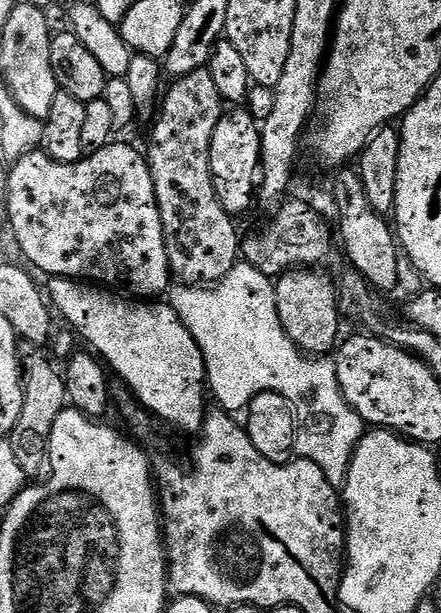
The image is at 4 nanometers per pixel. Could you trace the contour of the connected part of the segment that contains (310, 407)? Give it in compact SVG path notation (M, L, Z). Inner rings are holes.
M240 262L233 266L233 270L229 270L229 274L224 280L210 286L192 286L189 284L176 283L169 292L169 303L171 309L177 314L177 318L189 330L189 334L193 334L193 338L197 342L197 346L201 350L203 360L207 364L207 382L206 387L209 389L210 395L213 397L220 409L224 412L239 414L246 409L252 398L262 392L276 392L286 398L293 406L295 411L295 435L297 437L297 452L302 459L313 462L317 466L321 466L321 474L325 474L325 478L329 478L329 482L336 490L342 490L347 481L349 474L349 466L351 459L355 453L355 448L359 444L359 440L365 435L365 425L363 419L356 414L349 406L349 402L345 402L345 398L341 394L341 386L337 382L337 370L335 369L335 361L331 358L312 358L302 352L291 341L289 334L285 334L285 330L281 326L281 318L277 314L277 298L275 297L275 286L272 277L261 274L261 270L257 270L254 266L246 262Z

